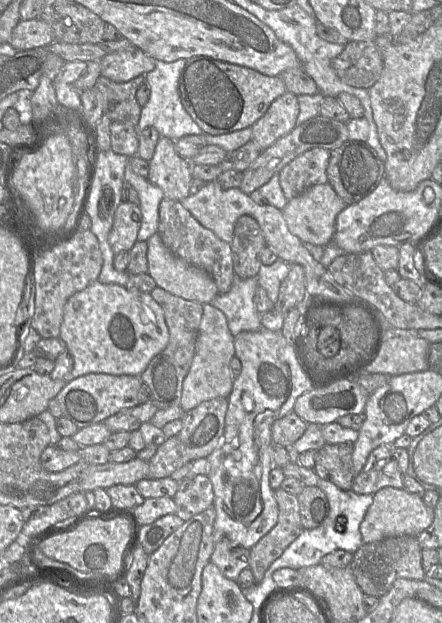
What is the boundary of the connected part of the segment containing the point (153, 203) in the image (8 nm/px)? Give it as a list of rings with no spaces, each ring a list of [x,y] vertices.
[[[129,162],[124,171],[124,179],[136,190],[139,197],[138,206],[141,210],[141,221],[137,240],[147,241],[150,236],[157,232],[159,204],[165,197],[164,193],[147,178],[134,173]]]

